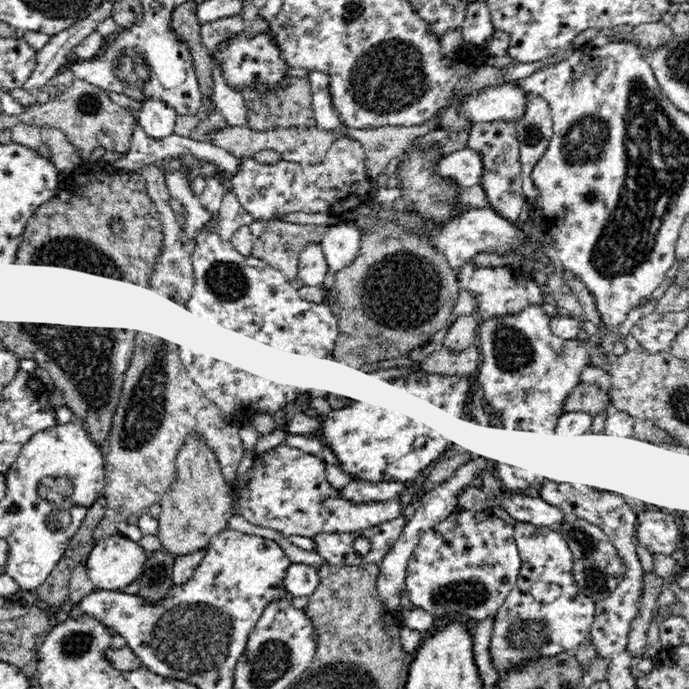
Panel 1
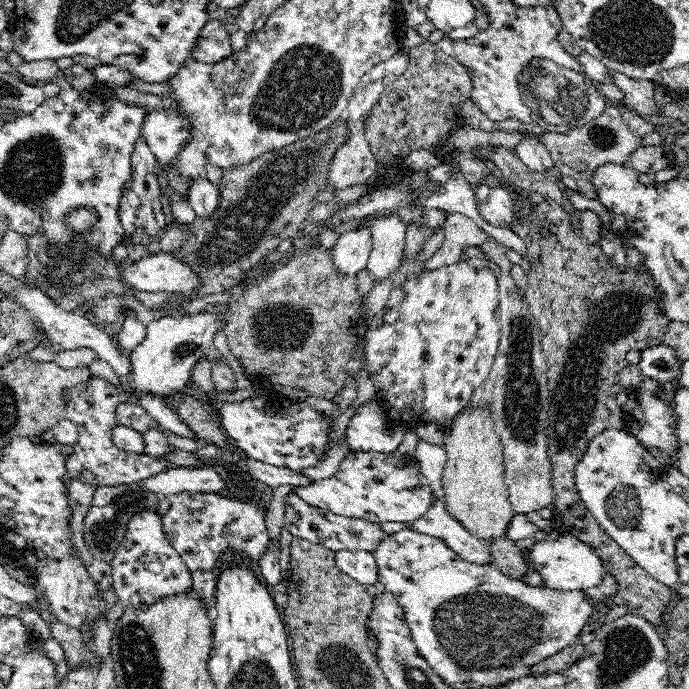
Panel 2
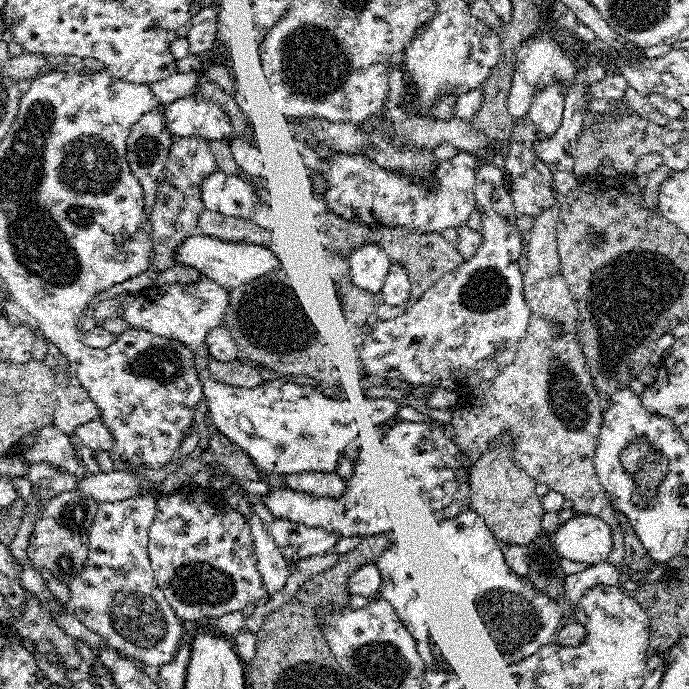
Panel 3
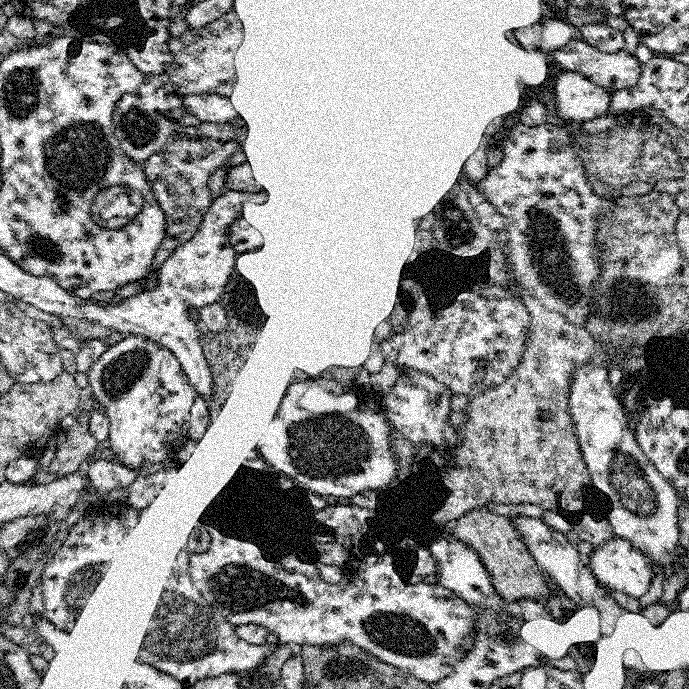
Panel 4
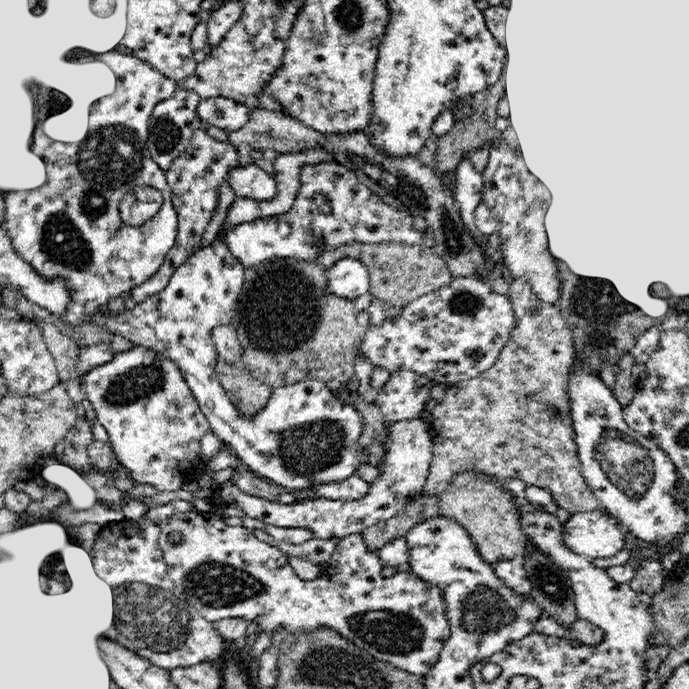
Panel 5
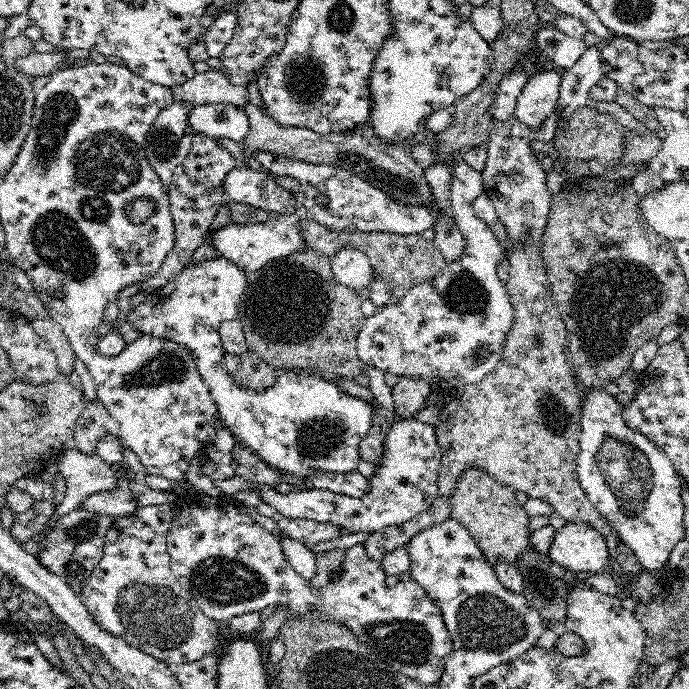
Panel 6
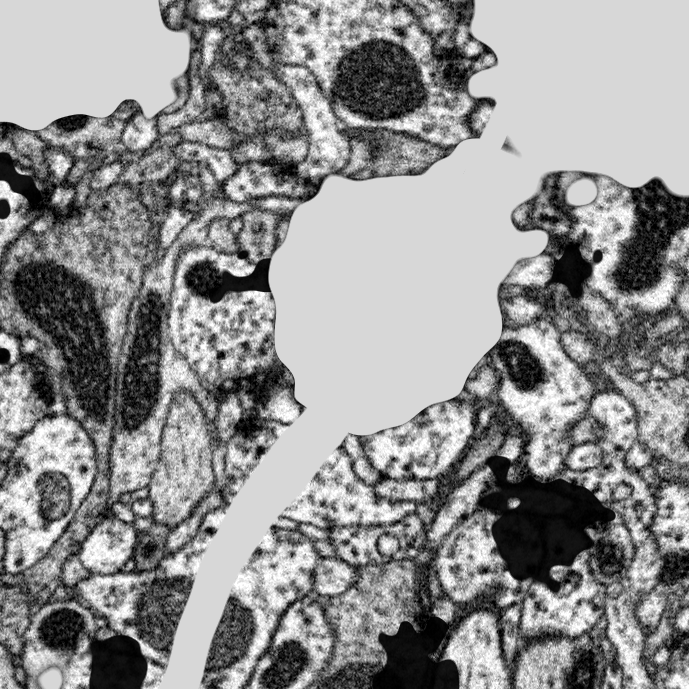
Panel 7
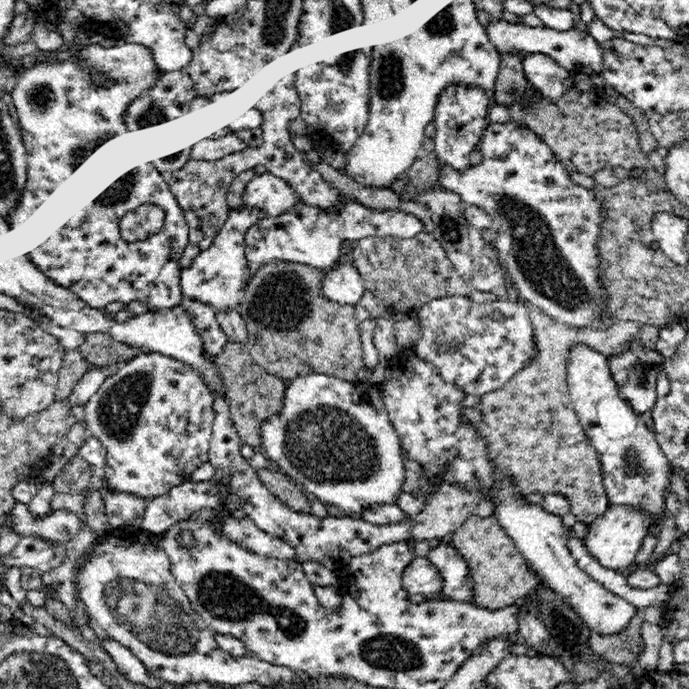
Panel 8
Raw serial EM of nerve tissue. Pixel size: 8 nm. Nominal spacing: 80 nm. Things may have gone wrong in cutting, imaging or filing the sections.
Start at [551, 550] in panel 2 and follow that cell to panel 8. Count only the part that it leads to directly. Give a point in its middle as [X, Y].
[617, 537]

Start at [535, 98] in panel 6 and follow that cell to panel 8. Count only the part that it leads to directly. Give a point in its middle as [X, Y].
[544, 72]

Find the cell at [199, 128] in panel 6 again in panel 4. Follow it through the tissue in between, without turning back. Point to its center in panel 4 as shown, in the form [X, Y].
[211, 108]

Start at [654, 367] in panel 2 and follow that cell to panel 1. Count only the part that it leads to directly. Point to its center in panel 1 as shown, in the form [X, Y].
[0, 368]

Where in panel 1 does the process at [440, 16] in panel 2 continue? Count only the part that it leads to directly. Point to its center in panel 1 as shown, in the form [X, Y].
[222, 5]

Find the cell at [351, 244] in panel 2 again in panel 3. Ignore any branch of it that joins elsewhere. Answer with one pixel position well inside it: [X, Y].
[369, 269]

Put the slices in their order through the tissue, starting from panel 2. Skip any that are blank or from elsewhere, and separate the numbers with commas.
2, 7, 1, 3, 6, 5, 4, 8

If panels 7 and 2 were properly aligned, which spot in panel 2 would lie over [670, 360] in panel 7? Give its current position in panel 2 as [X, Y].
[37, 343]

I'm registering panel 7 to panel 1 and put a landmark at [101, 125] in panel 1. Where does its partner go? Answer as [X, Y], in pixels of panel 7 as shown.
[83, 137]

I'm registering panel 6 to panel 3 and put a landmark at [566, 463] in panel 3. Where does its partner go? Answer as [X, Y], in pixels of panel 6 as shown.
[550, 473]

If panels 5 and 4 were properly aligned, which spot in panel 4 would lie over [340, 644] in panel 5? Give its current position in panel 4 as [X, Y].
[359, 646]

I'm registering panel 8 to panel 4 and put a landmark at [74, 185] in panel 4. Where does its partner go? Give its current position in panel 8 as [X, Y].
[109, 205]

